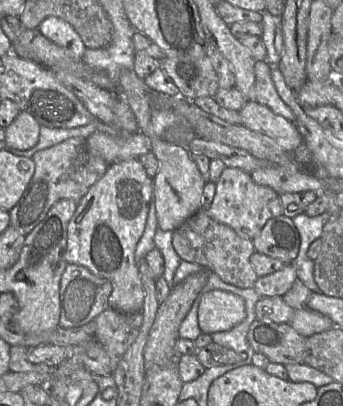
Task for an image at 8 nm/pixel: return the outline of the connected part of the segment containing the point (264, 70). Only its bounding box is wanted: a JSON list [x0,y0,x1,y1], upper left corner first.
[252,60,294,122]

